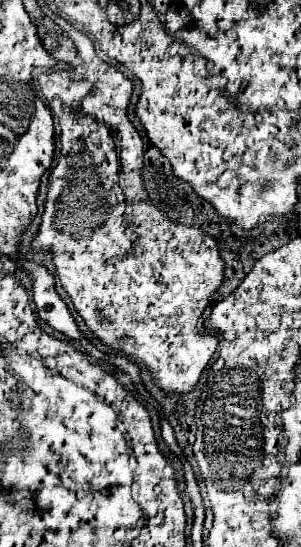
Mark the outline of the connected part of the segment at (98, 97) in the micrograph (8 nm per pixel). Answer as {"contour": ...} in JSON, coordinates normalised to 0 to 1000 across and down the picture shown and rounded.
{"contour":[[[189,31],[183,38],[249,79],[262,101],[276,104],[282,112],[282,144],[276,148],[243,148],[229,137],[216,137],[216,130],[183,130],[183,133],[163,133],[163,137],[130,137],[130,155],[136,155],[136,166],[163,188],[163,199],[176,203],[176,210],[196,218],[196,225],[229,225],[229,243],[243,243],[243,265],[236,265],[236,276],[229,283],[203,287],[189,305],[176,309],[169,316],[169,346],[163,346],[163,356],[156,356],[156,371],[150,371],[150,389],[143,389],[143,408],[136,408],[136,419],[130,419],[130,430],[116,433],[110,441],[110,455],[163,455],[176,463],[176,484],[183,484],[183,495],[216,525],[216,532],[229,536],[249,565],[262,569],[262,576],[282,583],[289,598],[342,623],[355,627],[362,634],[375,638],[395,638],[409,642],[415,649],[449,649],[455,656],[468,656],[508,693],[522,697],[522,704],[548,715],[548,718],[621,718],[648,707],[648,700],[661,697],[681,667],[701,660],[701,653],[714,649],[721,642],[721,620],[708,612],[661,612],[654,609],[654,587],[661,580],[674,576],[681,561],[694,558],[694,539],[734,521],[741,514],[741,477],[728,473],[728,455],[721,455],[721,444],[688,433],[674,422],[661,419],[635,419],[635,415],[615,415],[615,411],[595,411],[581,404],[561,404],[548,397],[542,386],[528,386],[515,375],[502,375],[495,367],[495,356],[488,349],[475,346],[475,331],[468,331],[468,305],[475,305],[475,258],[455,243],[455,236],[442,232],[442,225],[429,221],[429,210],[422,210],[422,196],[429,196],[429,185],[435,185],[435,174],[442,174],[442,148],[429,141],[415,141],[402,130],[389,130],[375,119],[349,115],[349,112],[329,108],[316,101],[316,90],[309,90],[309,79],[289,71],[289,64],[276,64],[269,57],[256,57],[236,42],[223,42],[209,31]]]}

